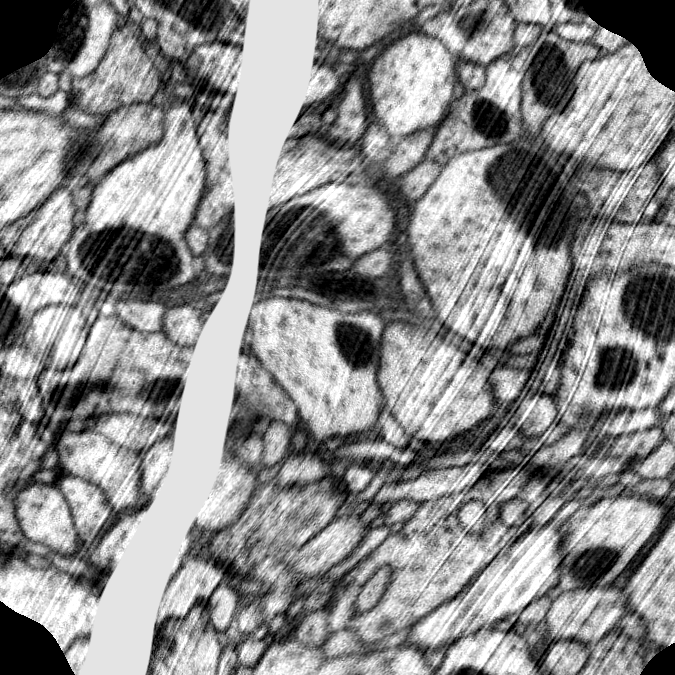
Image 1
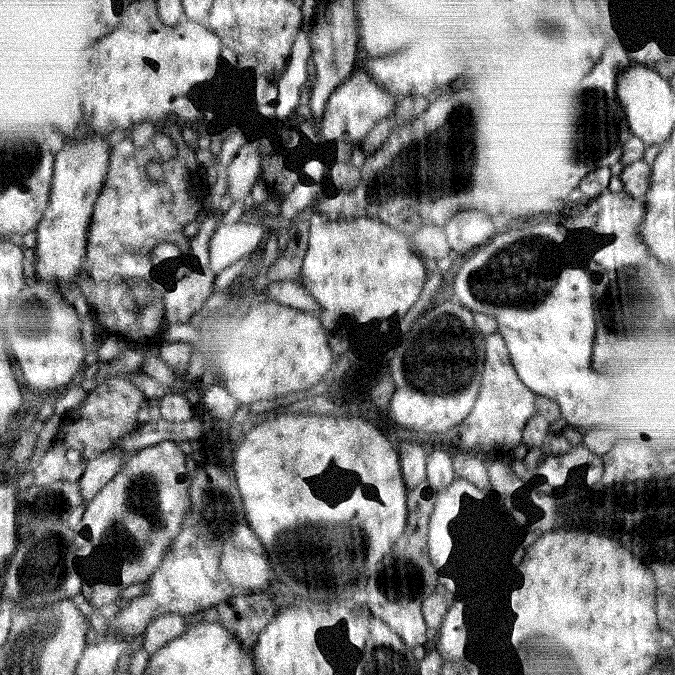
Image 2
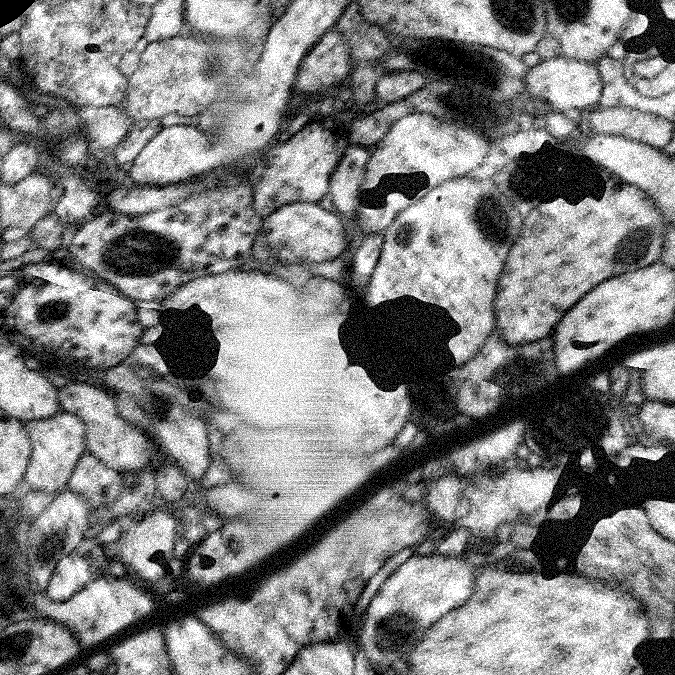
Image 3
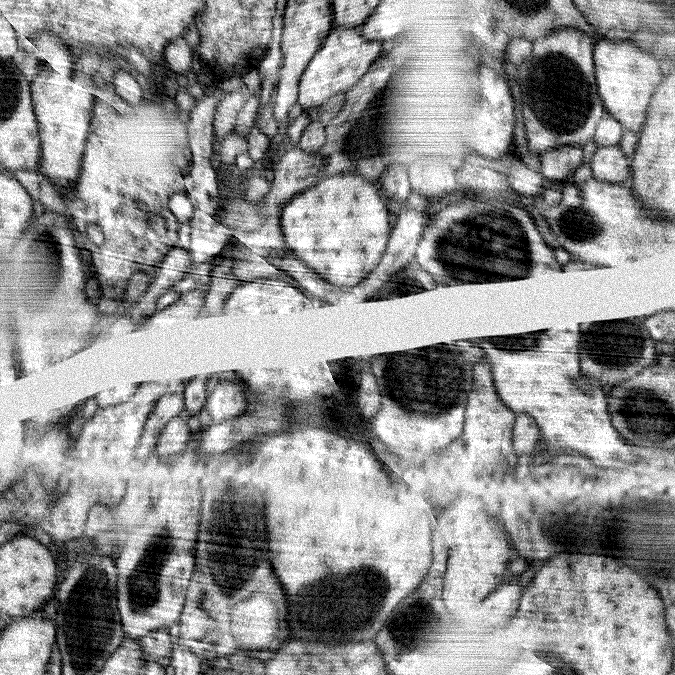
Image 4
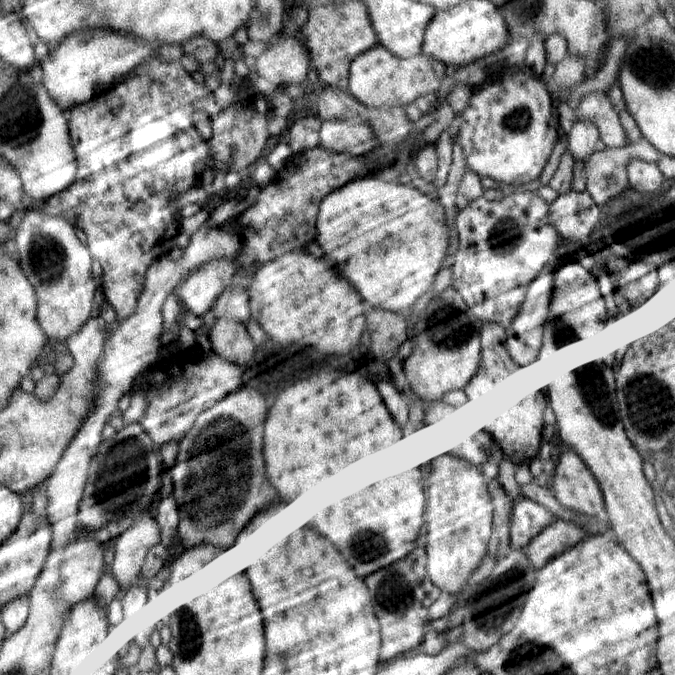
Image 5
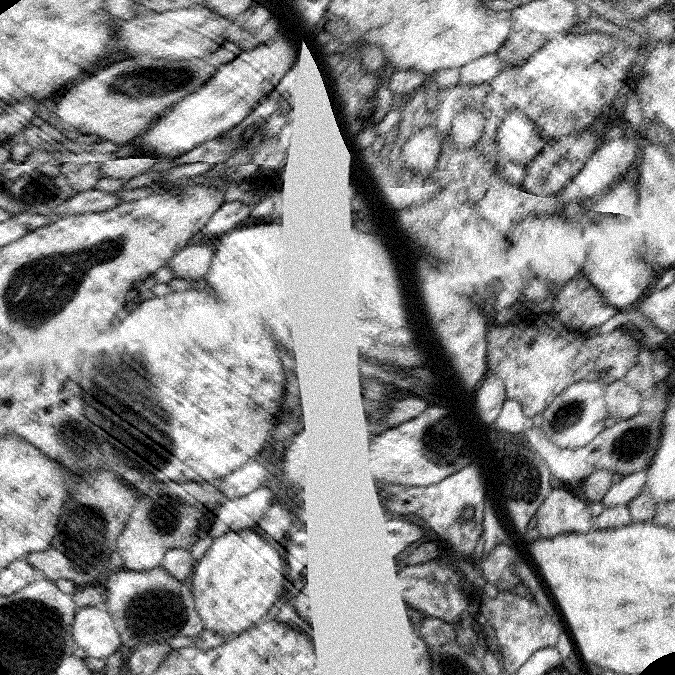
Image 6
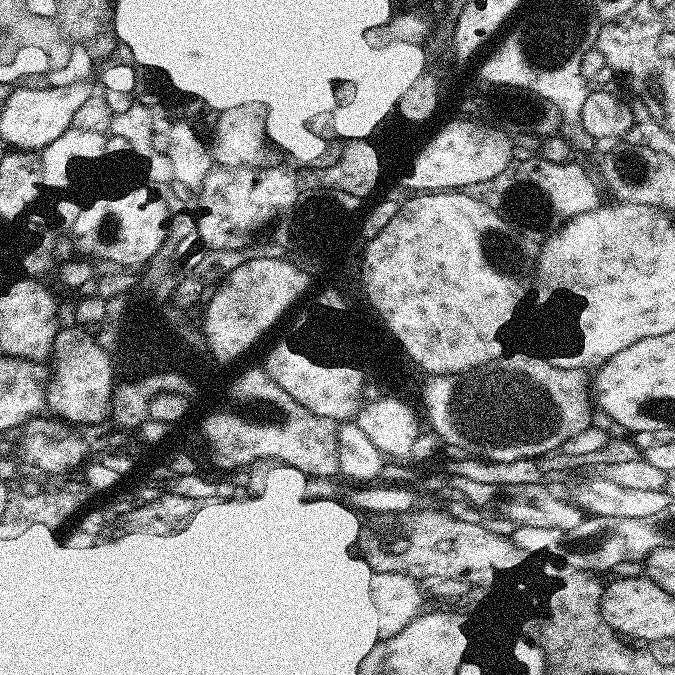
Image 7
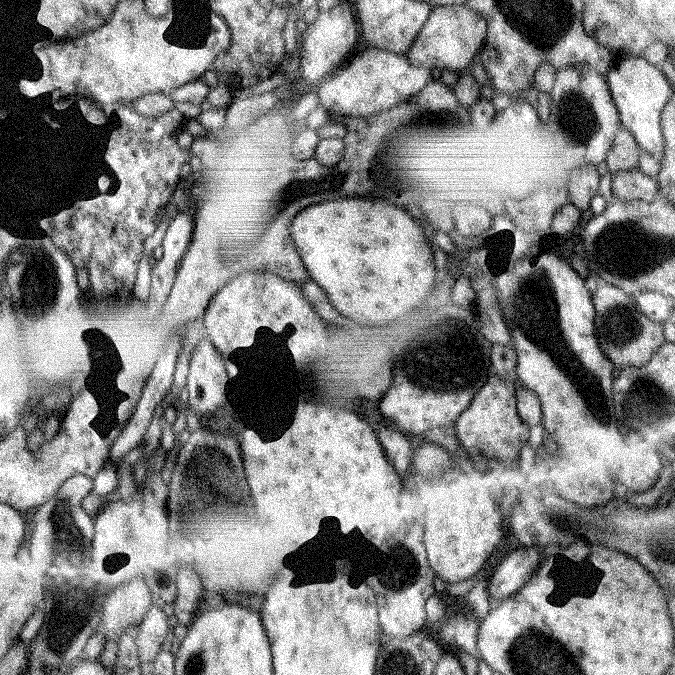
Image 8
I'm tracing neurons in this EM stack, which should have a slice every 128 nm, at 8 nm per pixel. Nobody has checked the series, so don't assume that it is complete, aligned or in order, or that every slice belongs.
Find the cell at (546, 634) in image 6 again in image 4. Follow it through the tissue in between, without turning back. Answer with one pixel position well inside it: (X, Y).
(648, 409)

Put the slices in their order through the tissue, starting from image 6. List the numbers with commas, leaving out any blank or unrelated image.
6, 1, 2, 4, 8, 7, 5, 3

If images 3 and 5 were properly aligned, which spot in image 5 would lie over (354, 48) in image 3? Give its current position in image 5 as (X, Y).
(570, 513)

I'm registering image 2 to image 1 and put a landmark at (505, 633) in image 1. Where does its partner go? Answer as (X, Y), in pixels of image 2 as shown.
(29, 234)

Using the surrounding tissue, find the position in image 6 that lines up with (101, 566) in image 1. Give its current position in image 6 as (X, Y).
(628, 146)

